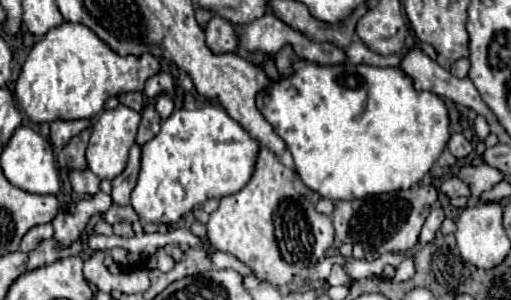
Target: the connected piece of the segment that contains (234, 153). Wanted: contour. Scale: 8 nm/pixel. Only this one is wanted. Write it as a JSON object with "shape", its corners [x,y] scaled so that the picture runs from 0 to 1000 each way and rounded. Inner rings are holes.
{"shape":[[[403,350],[380,370],[348,363],[317,410],[313,443],[278,490],[274,577],[266,623],[258,630],[254,650],[254,677],[270,710],[274,737],[321,743],[337,757],[352,737],[360,710],[391,697],[407,663],[434,663],[442,650],[466,643],[493,590],[501,510],[505,510],[505,477],[431,350]]]}

